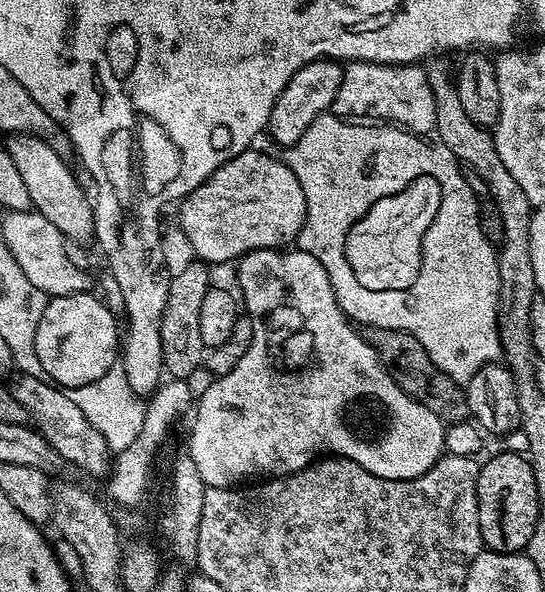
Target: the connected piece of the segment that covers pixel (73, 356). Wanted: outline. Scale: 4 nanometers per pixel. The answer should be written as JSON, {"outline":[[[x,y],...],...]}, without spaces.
{"outline":[[[87,292],[84,294],[73,294],[72,296],[60,296],[59,298],[50,298],[49,301],[46,303],[46,307],[44,308],[44,316],[40,316],[40,324],[36,328],[36,356],[40,356],[40,365],[44,368],[44,372],[46,373],[46,378],[49,379],[51,383],[57,384],[59,387],[67,388],[73,386],[80,386],[80,385],[88,385],[92,384],[96,380],[100,380],[100,376],[104,376],[108,373],[109,370],[115,369],[116,363],[119,361],[120,358],[120,322],[119,319],[106,307],[103,299],[101,297],[96,296],[93,298],[93,293]]]}

